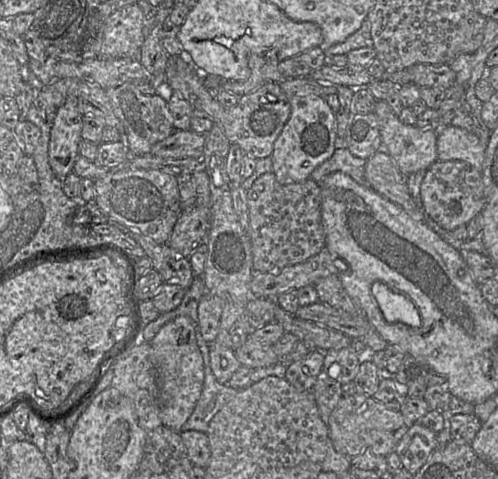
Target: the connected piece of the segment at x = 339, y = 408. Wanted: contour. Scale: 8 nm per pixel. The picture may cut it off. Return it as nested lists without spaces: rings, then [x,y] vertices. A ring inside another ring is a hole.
[[[358,393],[342,396],[328,421],[329,438],[334,449],[349,458],[364,452],[370,452],[376,456],[387,456],[395,452],[398,442],[411,426],[401,411],[391,410],[374,397]]]

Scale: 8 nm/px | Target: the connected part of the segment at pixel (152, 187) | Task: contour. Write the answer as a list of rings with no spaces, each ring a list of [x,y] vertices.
[[[153,169],[111,170],[95,181],[94,202],[112,221],[138,230],[160,244],[167,244],[182,212],[177,176]]]

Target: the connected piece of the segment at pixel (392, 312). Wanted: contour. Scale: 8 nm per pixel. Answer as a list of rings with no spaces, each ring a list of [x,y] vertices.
[[[380,281],[372,284],[371,292],[387,322],[403,323],[413,328],[421,326],[420,312],[409,298]]]

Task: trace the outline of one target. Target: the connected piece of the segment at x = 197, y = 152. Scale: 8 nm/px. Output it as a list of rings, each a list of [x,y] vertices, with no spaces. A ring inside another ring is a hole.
[[[191,129],[174,130],[173,133],[151,148],[150,154],[163,158],[201,159],[206,143],[206,134],[199,134]]]

